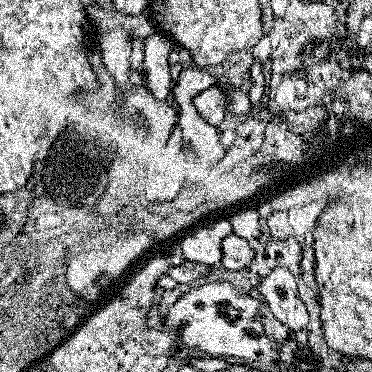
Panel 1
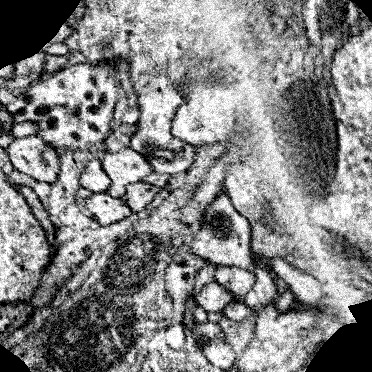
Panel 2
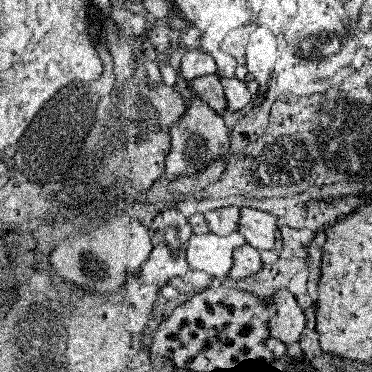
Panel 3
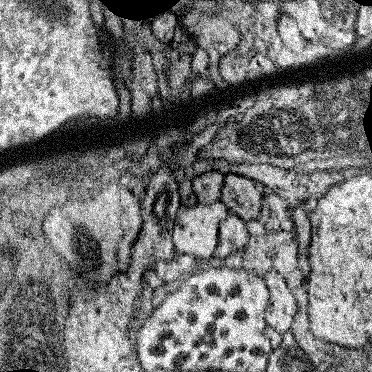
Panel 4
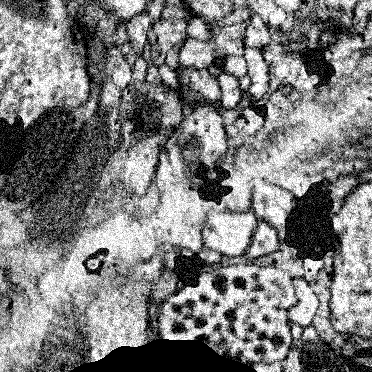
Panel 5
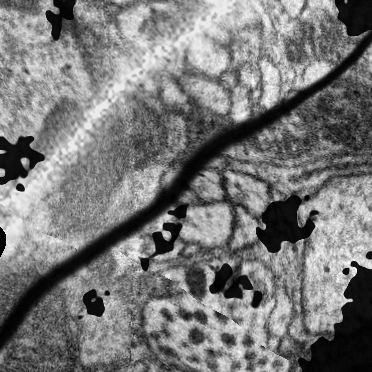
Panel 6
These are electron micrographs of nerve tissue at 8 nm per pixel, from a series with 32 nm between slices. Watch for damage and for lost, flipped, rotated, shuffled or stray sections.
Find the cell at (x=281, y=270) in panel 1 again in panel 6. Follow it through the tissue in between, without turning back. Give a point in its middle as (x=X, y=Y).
(x=282, y=314)

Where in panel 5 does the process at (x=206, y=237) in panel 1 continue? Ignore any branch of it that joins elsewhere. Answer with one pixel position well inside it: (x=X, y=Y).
(x=231, y=233)

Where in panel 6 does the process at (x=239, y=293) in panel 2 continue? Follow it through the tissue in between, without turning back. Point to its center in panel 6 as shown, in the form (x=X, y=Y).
(x=210, y=95)

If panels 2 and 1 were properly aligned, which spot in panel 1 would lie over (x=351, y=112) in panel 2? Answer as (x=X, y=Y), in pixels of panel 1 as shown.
(x=35, y=139)

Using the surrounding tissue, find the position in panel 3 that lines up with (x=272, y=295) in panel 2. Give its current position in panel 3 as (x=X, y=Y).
(x=191, y=53)

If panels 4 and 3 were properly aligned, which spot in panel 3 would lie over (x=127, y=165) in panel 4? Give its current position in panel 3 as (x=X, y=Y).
(x=133, y=201)

